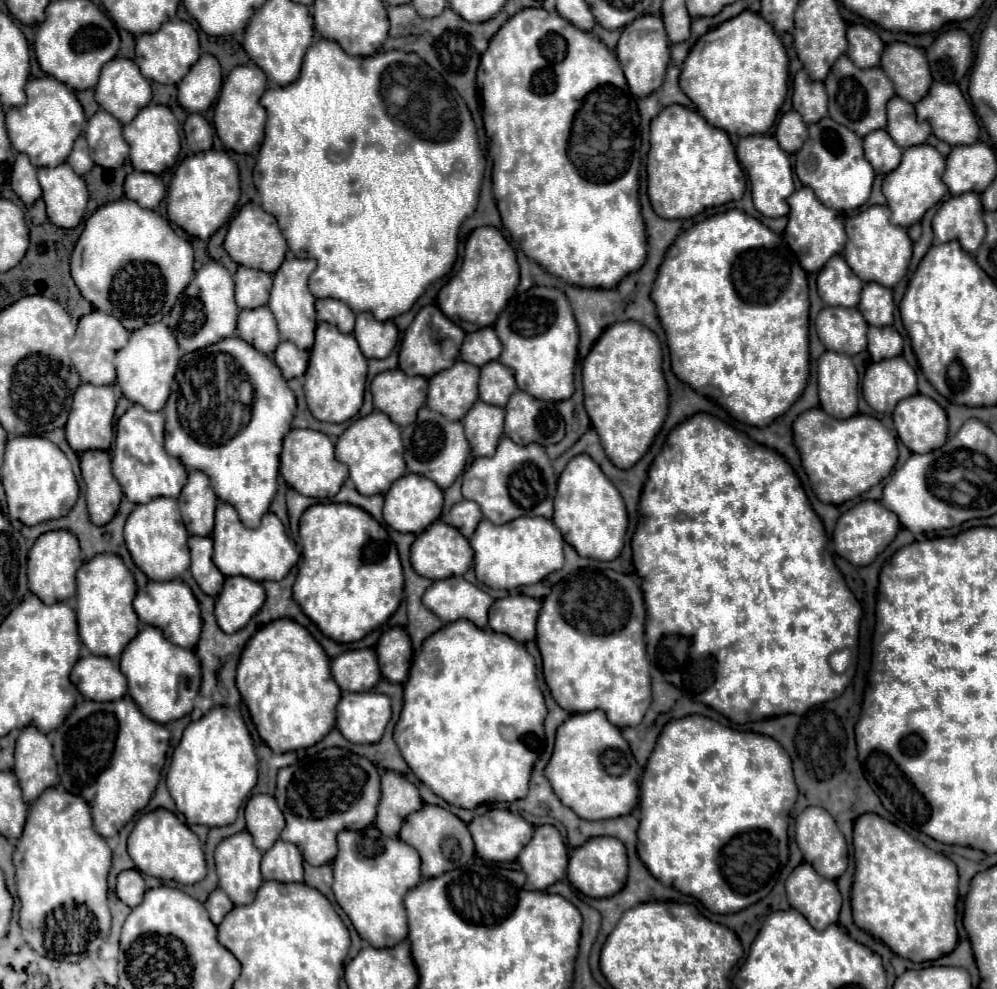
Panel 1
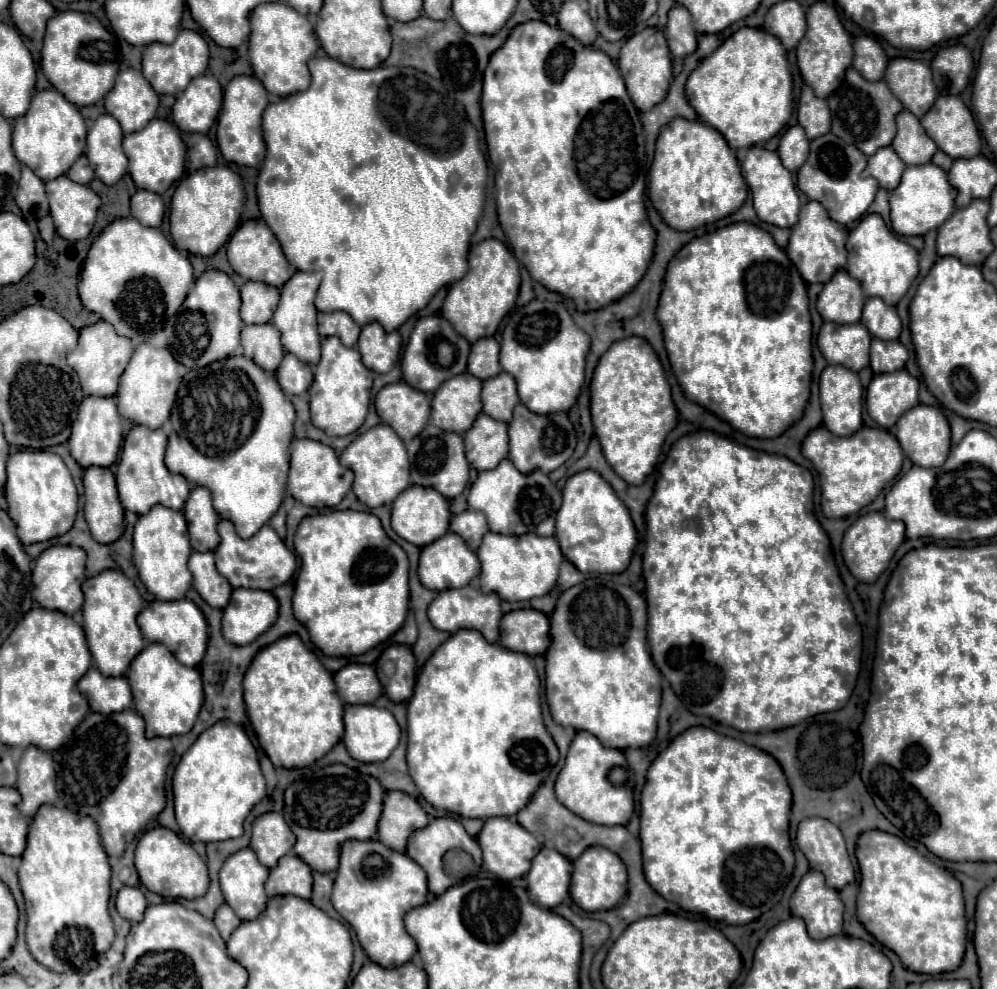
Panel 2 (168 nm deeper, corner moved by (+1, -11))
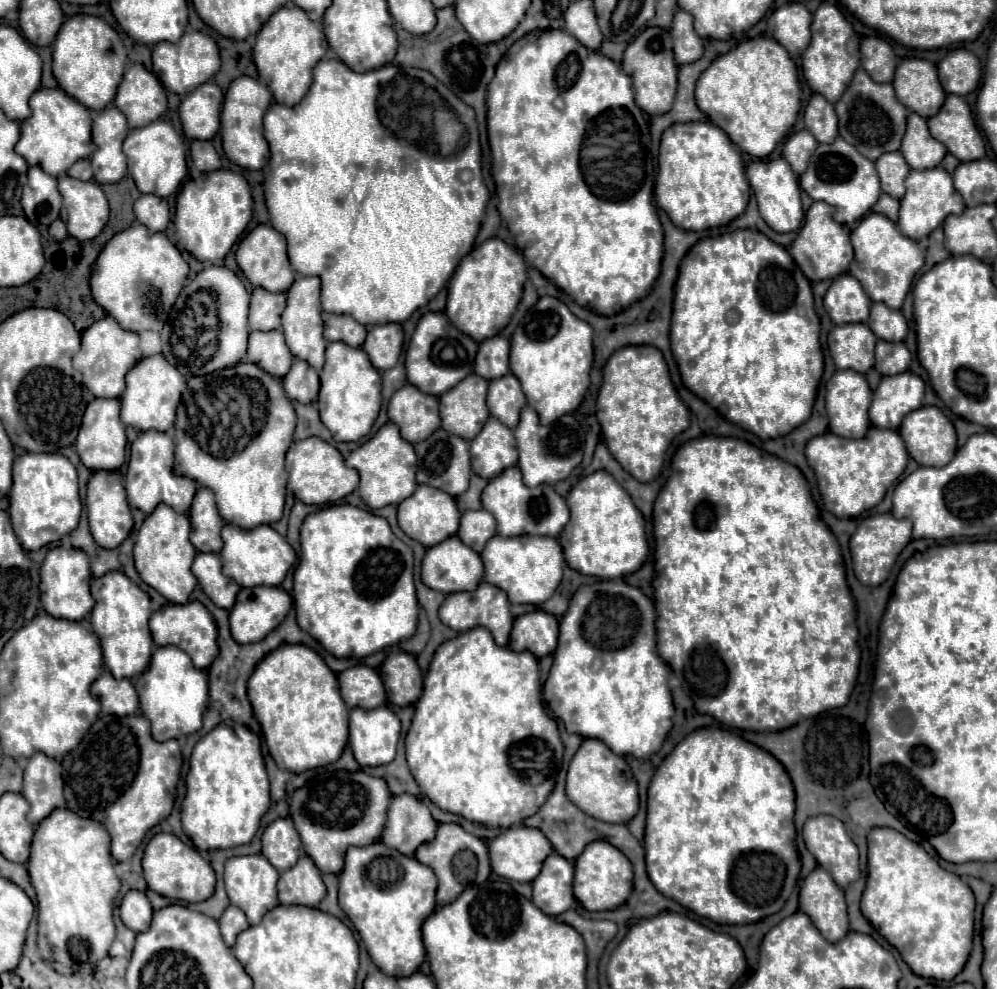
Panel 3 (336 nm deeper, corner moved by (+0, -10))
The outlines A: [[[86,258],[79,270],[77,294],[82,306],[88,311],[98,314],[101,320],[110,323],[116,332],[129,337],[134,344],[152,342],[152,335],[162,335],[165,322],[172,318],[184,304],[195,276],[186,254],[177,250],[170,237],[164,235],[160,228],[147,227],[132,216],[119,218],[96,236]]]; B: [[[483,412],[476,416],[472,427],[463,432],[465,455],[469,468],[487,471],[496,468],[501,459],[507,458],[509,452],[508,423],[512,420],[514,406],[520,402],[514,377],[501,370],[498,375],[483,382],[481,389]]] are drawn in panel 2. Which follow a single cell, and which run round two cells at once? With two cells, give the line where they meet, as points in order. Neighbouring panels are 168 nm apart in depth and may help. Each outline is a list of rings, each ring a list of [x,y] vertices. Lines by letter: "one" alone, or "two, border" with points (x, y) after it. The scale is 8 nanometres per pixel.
A: one
B: two, border (483, 412), (493, 418), (502, 420), (506, 424)

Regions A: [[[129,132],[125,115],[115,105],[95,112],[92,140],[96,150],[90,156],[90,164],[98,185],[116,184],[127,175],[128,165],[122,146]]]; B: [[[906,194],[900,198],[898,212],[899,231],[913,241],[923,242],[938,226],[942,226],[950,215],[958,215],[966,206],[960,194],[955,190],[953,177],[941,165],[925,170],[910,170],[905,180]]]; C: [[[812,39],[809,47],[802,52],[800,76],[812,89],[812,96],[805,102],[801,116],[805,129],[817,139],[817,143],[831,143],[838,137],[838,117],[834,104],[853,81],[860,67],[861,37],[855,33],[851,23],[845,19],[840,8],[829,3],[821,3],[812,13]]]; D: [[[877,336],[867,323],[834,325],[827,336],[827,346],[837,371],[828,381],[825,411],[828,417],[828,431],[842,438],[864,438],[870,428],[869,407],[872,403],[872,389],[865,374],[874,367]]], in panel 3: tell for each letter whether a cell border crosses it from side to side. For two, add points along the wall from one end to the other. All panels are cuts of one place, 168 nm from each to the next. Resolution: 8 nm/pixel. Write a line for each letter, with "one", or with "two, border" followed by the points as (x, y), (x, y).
A: one
B: one
C: two, border (813, 93), (819, 93), (833, 105)
D: two, border (837, 369), (854, 369), (864, 375)

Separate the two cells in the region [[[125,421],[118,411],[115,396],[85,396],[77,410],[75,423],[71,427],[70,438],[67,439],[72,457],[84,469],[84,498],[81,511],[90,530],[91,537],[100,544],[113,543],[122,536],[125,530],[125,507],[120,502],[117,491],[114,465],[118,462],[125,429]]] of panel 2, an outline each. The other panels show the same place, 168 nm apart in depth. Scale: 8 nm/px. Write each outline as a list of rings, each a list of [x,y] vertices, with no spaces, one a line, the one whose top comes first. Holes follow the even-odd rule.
[[[85,396],[78,406],[77,417],[67,439],[70,453],[78,465],[84,470],[93,466],[114,467],[123,446],[125,429],[122,431],[122,424],[125,425],[125,421],[118,411],[115,396]]]
[[[93,466],[87,467],[83,474],[84,498],[81,501],[81,511],[88,524],[91,537],[100,544],[113,543],[122,536],[125,530],[125,507],[120,502],[114,469]]]

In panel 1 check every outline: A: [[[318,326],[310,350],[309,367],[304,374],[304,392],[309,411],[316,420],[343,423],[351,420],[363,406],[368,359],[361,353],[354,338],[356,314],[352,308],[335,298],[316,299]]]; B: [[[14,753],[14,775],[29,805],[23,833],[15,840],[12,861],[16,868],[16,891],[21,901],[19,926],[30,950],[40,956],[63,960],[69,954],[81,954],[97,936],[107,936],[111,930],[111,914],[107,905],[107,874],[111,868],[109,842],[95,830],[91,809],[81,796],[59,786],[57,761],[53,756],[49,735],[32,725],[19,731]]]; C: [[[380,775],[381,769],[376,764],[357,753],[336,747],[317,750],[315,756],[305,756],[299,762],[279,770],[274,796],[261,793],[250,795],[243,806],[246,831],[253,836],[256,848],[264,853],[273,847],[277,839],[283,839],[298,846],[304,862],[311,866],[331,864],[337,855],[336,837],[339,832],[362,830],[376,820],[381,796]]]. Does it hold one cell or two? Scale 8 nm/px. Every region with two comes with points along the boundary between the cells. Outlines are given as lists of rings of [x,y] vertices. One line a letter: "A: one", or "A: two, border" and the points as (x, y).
A: two, border (318, 323), (321, 321), (332, 323), (341, 331), (351, 333)
B: two, border (58, 786), (47, 787), (29, 805)
C: two, border (274, 796), (274, 800), (282, 811), (285, 821), (284, 827), (279, 834), (280, 838)

